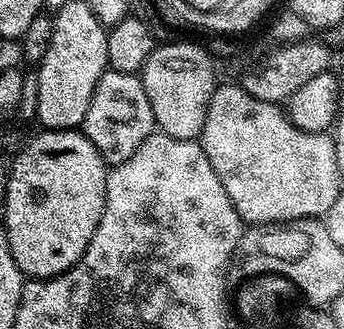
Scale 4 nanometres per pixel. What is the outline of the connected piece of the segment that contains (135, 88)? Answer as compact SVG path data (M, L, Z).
M108 69L99 76L99 84L95 84L91 108L87 108L87 116L81 121L80 129L85 138L95 144L106 163L116 164L130 158L135 148L139 148L147 136L154 134L156 125L151 100L147 100L147 92L143 92L140 77Z

